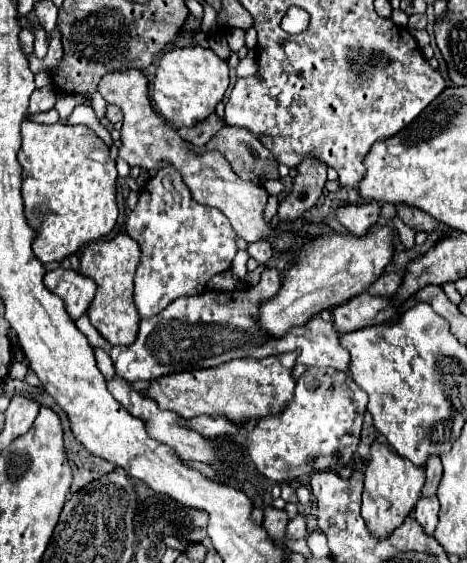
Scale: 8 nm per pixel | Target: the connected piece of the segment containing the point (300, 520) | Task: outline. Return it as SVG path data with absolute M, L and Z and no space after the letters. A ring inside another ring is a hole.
M299 514L293 520L289 520L289 524L287 524L287 538L297 540L297 538L305 538L305 536L307 536L307 524L305 524L305 518Z

